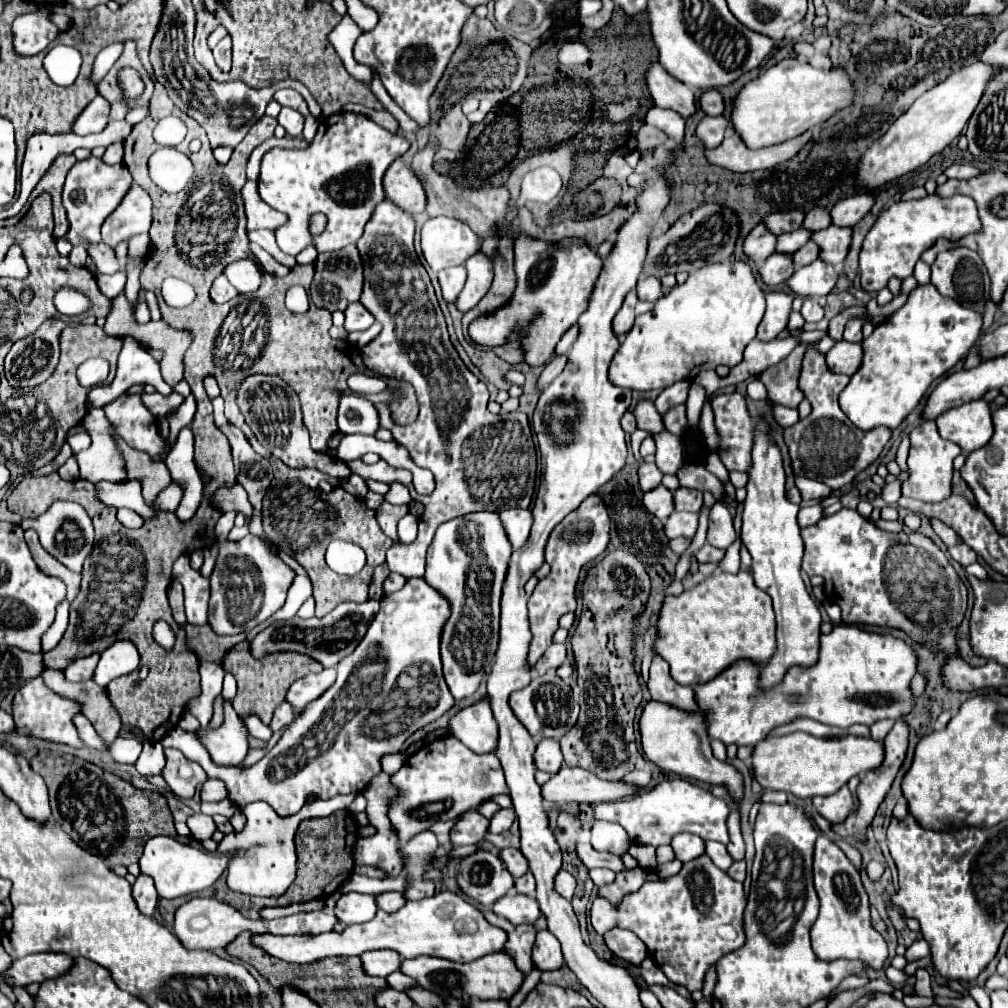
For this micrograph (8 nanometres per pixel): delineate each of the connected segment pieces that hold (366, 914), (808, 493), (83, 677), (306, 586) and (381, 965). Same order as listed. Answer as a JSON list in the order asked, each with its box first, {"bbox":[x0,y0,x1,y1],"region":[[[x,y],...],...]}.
[{"bbox":[334,893,378,925],"region":[[[344,893],[334,907],[334,915],[342,925],[352,925],[352,923],[366,923],[374,917],[378,911],[376,901],[372,895],[362,895],[362,893]]]},{"bbox":[795,477,831,501],"region":[[[795,477],[795,485],[799,489],[802,499],[805,501],[826,498],[831,494],[829,487],[814,479]]]},{"bbox":[64,653,98,681],"region":[[[98,653],[94,655],[88,655],[88,657],[82,657],[78,661],[74,661],[70,667],[64,669],[64,675],[68,681],[88,681],[92,679],[94,675],[94,669],[96,669],[96,663],[98,663]]]},{"bbox":[246,575,312,641],"region":[[[296,575],[294,585],[292,585],[292,587],[290,587],[290,591],[288,591],[288,599],[286,599],[284,607],[269,619],[248,632],[246,640],[252,641],[256,636],[256,633],[259,633],[262,629],[265,629],[271,624],[278,623],[278,621],[286,621],[290,619],[290,617],[294,617],[294,615],[296,615],[296,611],[300,609],[300,605],[302,605],[308,597],[312,597],[312,585],[310,585],[310,579],[308,579],[308,577],[304,577],[304,575]]]},{"bbox":[362,951,402,977],"region":[[[370,951],[362,953],[362,969],[372,977],[388,977],[390,973],[398,971],[402,957],[394,951]]]}]

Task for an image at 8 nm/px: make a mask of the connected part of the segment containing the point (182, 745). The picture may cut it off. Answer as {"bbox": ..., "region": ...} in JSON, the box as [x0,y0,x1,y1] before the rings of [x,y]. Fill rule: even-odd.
{"bbox":[160,577,454,815],"region":[[[412,577],[412,579],[408,579],[408,581],[406,581],[406,585],[404,585],[404,587],[402,587],[402,589],[400,589],[400,591],[396,591],[396,593],[392,593],[392,595],[386,595],[386,597],[382,597],[382,603],[380,603],[380,611],[378,611],[378,615],[376,615],[376,616],[375,616],[375,617],[374,617],[374,621],[372,621],[372,623],[370,623],[370,627],[368,627],[368,633],[366,633],[366,637],[364,637],[364,639],[362,639],[362,641],[360,641],[360,645],[358,645],[358,647],[356,647],[356,649],[354,649],[354,653],[350,653],[350,655],[348,655],[348,657],[344,657],[344,659],[342,659],[342,661],[340,661],[340,663],[338,663],[338,677],[336,677],[336,681],[334,681],[334,685],[332,685],[332,689],[328,689],[328,691],[326,691],[326,693],[322,693],[322,697],[318,697],[318,701],[312,701],[312,703],[310,703],[310,705],[306,705],[306,709],[304,709],[304,711],[302,711],[302,713],[300,713],[300,715],[296,715],[296,717],[294,717],[294,721],[292,721],[292,725],[290,725],[290,727],[288,727],[288,733],[284,733],[284,735],[282,735],[282,737],[280,737],[280,741],[278,741],[278,743],[276,743],[276,745],[274,745],[274,749],[270,749],[270,751],[268,751],[268,753],[266,753],[266,757],[262,757],[262,759],[260,759],[260,761],[258,761],[258,763],[254,763],[254,765],[252,765],[252,767],[250,767],[250,769],[244,769],[244,771],[238,771],[238,767],[222,767],[222,766],[219,766],[219,765],[216,765],[216,764],[215,764],[215,763],[213,763],[213,761],[210,761],[210,755],[208,755],[208,751],[206,751],[206,749],[204,749],[204,747],[202,747],[202,745],[200,745],[200,741],[198,741],[198,739],[196,739],[196,735],[194,735],[194,733],[188,733],[188,731],[182,731],[182,729],[180,729],[180,727],[174,727],[174,729],[172,729],[172,731],[170,731],[170,733],[166,733],[166,737],[164,737],[164,739],[162,739],[162,741],[160,741],[160,743],[162,743],[162,745],[164,745],[164,747],[174,747],[174,749],[178,749],[178,751],[182,751],[182,753],[184,753],[184,755],[186,755],[186,757],[188,757],[188,759],[192,759],[192,761],[196,761],[196,763],[198,763],[198,764],[199,764],[199,765],[200,765],[200,766],[202,766],[202,768],[203,768],[203,769],[204,769],[204,771],[205,771],[205,772],[206,772],[206,774],[207,774],[207,776],[208,776],[208,777],[212,777],[212,778],[217,778],[217,779],[222,779],[222,781],[224,781],[224,783],[226,783],[226,787],[228,787],[228,791],[230,791],[230,799],[232,799],[232,801],[234,801],[234,803],[236,803],[236,805],[238,805],[238,807],[244,807],[244,805],[246,805],[246,803],[252,803],[252,801],[266,801],[266,803],[268,803],[268,805],[270,805],[270,807],[274,807],[274,811],[276,811],[276,813],[278,813],[278,815],[294,815],[294,813],[298,813],[298,811],[300,811],[300,809],[302,809],[302,805],[304,805],[304,803],[306,803],[306,801],[308,801],[308,799],[310,799],[310,797],[318,797],[318,799],[330,799],[330,797],[334,797],[334,795],[340,795],[340,793],[352,793],[352,791],[362,791],[362,789],[364,789],[364,787],[366,787],[366,785],[368,785],[368,783],[370,783],[370,779],[372,779],[372,777],[376,777],[376,775],[378,775],[378,773],[380,773],[380,757],[382,757],[382,755],[384,755],[384,753],[396,753],[396,751],[400,751],[400,747],[402,747],[402,743],[404,743],[404,741],[406,741],[406,739],[408,739],[408,737],[410,737],[410,735],[412,735],[412,733],[414,733],[414,731],[418,731],[418,729],[422,729],[422,727],[424,727],[424,725],[428,725],[428,723],[430,723],[430,721],[434,721],[434,719],[438,719],[438,717],[442,717],[442,715],[444,715],[444,713],[446,713],[446,711],[448,711],[448,709],[450,709],[450,707],[452,707],[452,705],[454,705],[454,697],[452,697],[452,695],[450,695],[450,691],[448,691],[448,687],[446,687],[446,683],[444,683],[444,677],[442,677],[442,663],[440,663],[440,649],[438,649],[438,645],[440,645],[440,633],[442,633],[442,627],[444,627],[444,621],[446,621],[446,619],[448,619],[448,615],[450,615],[450,607],[448,607],[448,601],[446,601],[446,599],[444,599],[444,597],[442,597],[442,595],[440,595],[440,593],[436,593],[436,591],[434,591],[434,589],[432,589],[432,587],[430,587],[430,585],[428,585],[428,583],[426,583],[426,581],[424,581],[424,579],[422,579],[422,577]],[[374,659],[376,659],[376,661],[380,661],[380,663],[382,663],[382,669],[380,669],[380,671],[374,671],[374,665],[372,665],[372,663],[376,663],[376,661],[374,661]]]}

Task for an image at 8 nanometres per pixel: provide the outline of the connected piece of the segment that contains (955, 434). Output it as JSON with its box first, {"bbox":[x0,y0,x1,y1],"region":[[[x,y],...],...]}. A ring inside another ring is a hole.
{"bbox":[936,401,992,453],"region":[[[968,401],[966,405],[948,409],[936,419],[938,433],[948,441],[954,441],[962,447],[964,453],[984,447],[992,433],[992,419],[990,419],[990,405],[982,401]]]}

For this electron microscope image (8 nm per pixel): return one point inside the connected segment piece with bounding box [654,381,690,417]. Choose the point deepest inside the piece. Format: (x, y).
(674, 395)

